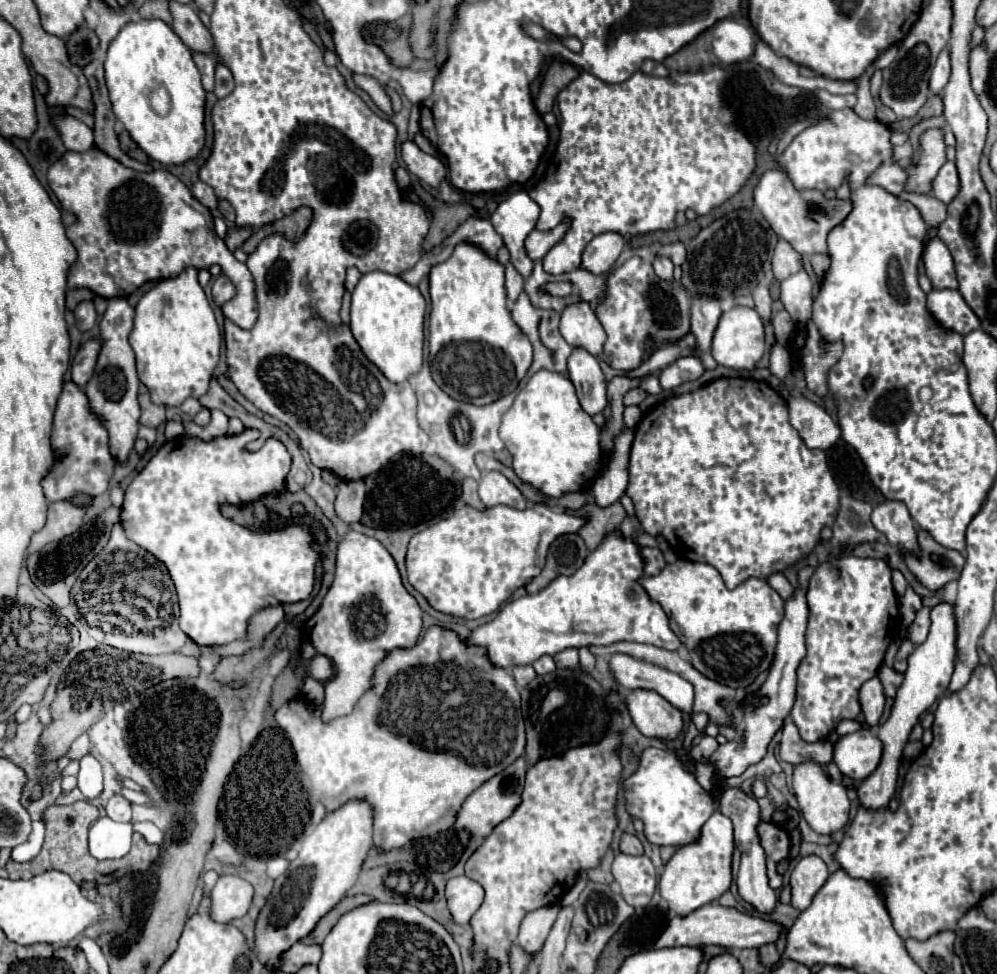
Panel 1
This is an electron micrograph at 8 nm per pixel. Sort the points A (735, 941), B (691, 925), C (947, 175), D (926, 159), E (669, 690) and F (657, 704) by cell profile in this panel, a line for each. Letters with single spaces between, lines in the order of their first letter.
A B
C
D
E
F

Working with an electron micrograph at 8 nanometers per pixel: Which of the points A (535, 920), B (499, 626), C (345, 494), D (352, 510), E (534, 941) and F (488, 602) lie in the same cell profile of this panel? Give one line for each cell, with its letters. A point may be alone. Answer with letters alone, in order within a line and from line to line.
A E
B
C D
F

